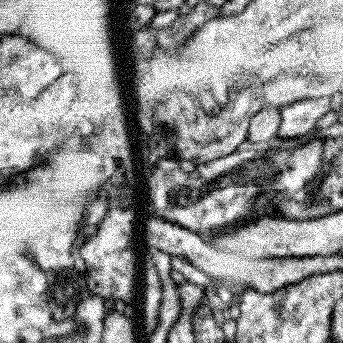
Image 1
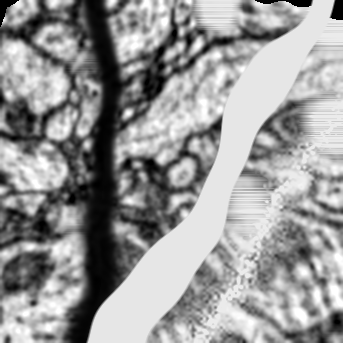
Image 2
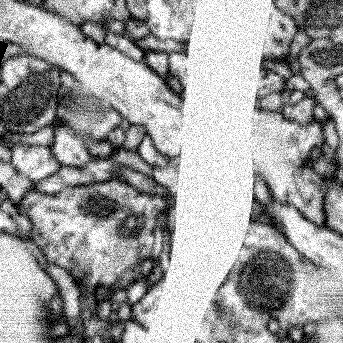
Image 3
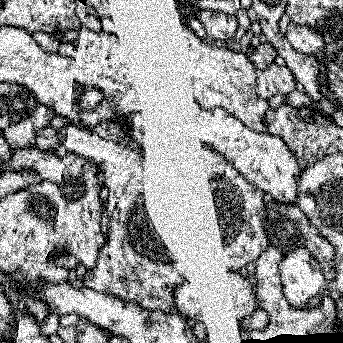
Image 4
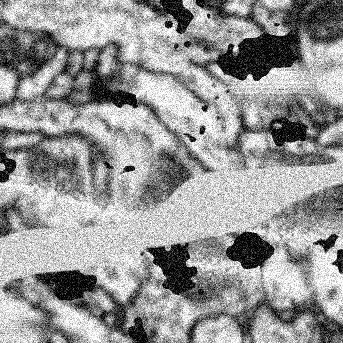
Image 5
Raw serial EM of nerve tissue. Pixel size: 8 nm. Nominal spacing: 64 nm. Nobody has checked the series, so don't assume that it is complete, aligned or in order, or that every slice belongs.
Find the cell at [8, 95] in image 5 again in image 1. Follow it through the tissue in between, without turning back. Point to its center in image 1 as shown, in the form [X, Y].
[264, 126]

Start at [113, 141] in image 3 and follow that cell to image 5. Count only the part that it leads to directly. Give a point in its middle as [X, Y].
[61, 86]

